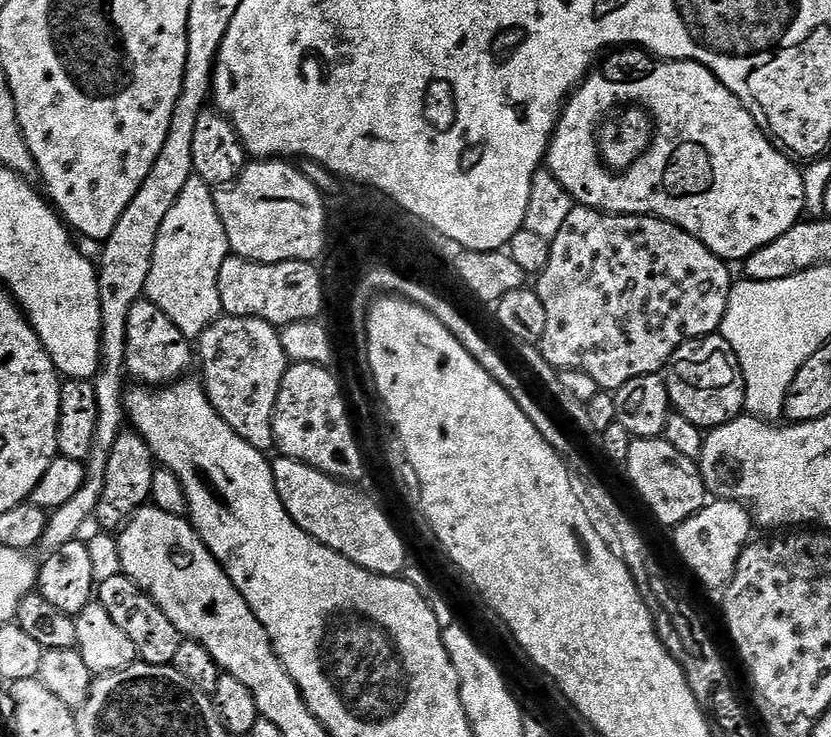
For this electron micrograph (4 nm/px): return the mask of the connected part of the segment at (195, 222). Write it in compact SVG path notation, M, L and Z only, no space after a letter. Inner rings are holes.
M195 174L186 182L186 190L178 194L178 202L166 214L158 242L154 246L154 262L144 287L146 299L154 302L178 330L189 338L199 338L222 315L218 294L218 270L230 255L226 230L218 218L213 185L202 182Z

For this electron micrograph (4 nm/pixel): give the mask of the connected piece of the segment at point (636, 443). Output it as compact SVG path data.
M662 438L633 439L626 471L636 487L637 494L648 503L649 510L656 515L656 520L660 524L675 526L686 522L706 503L706 489L699 463L674 450L674 446L670 446L670 442Z

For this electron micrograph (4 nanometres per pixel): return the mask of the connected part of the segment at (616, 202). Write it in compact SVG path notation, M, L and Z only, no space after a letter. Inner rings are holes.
M616 50L612 54L613 56L600 69L597 67L571 93L570 99L565 103L556 121L556 128L552 132L552 140L548 144L548 154L546 157L547 171L552 172L554 178L558 178L558 182L562 182L562 186L572 195L573 201L577 205L585 208L598 208L602 212L638 214L639 216L660 216L663 220L669 220L671 224L677 224L682 230L694 234L694 238L698 238L698 242L705 244L714 255L719 256L725 262L733 262L732 260L736 260L736 262L744 261L747 256L754 254L754 250L760 250L762 246L774 242L774 238L778 238L778 234L786 234L786 230L790 230L790 226L800 223L806 212L803 171L798 167L797 161L780 151L779 147L770 139L768 133L760 129L758 122L750 114L750 110L746 110L744 103L709 68L693 60L664 60L661 62L644 50ZM615 108L621 108L624 112L632 112L635 108L640 111L637 116L628 116L624 120L624 133L620 136L620 148L622 151L634 151L636 144L632 141L632 136L646 131L651 124L653 128L652 145L621 176L615 176L600 161L600 140L596 137L596 131L599 130L600 123L604 120L604 115L607 112L614 111Z

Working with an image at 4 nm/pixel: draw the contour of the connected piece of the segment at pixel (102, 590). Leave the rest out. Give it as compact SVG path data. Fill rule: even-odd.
M123 574L106 578L98 585L98 602L106 606L110 618L134 642L136 655L146 664L172 664L182 639L180 631L162 614L162 610L130 577Z

